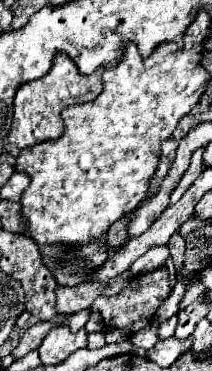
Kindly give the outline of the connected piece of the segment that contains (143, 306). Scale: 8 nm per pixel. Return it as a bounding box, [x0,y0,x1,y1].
[92,268,172,334]

